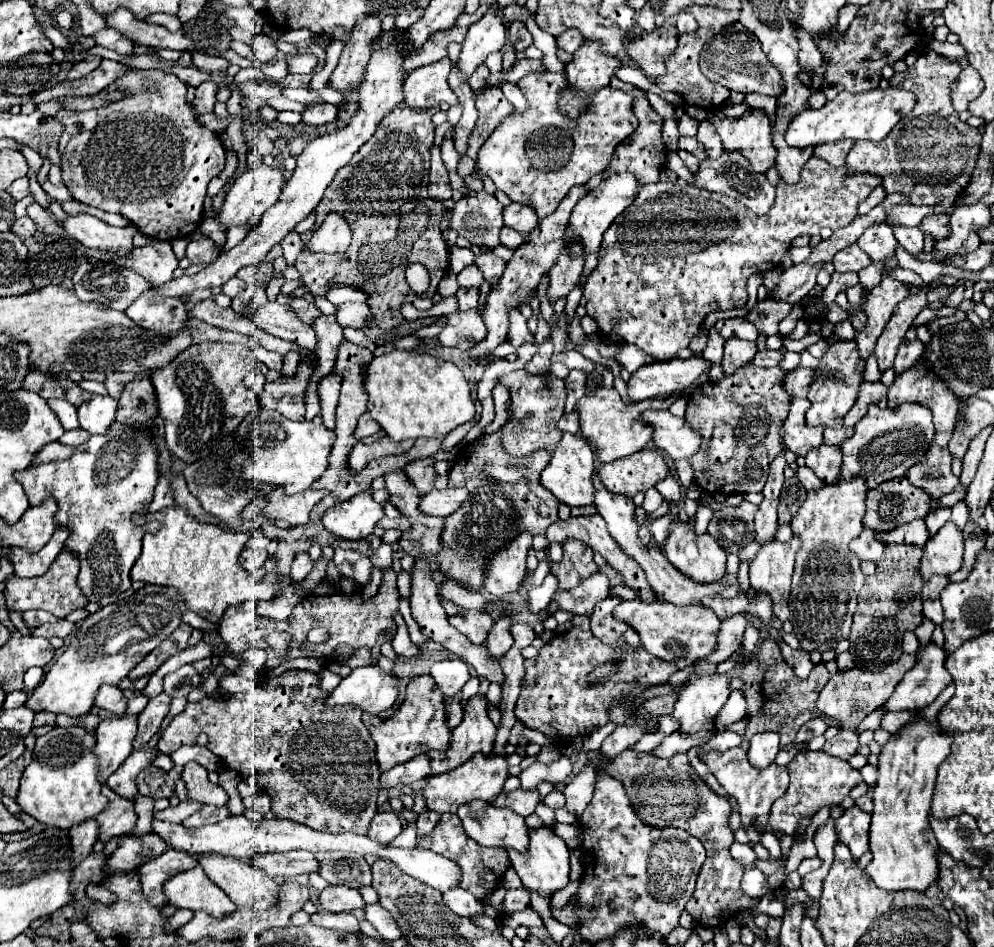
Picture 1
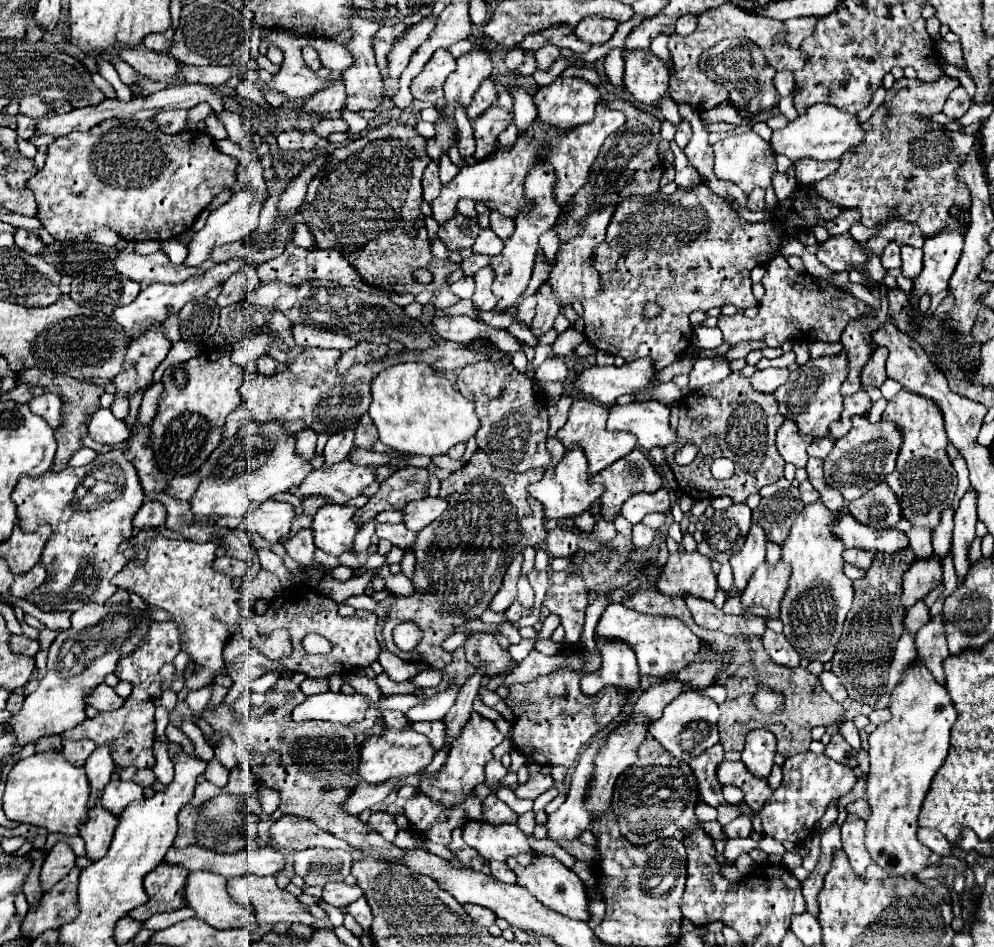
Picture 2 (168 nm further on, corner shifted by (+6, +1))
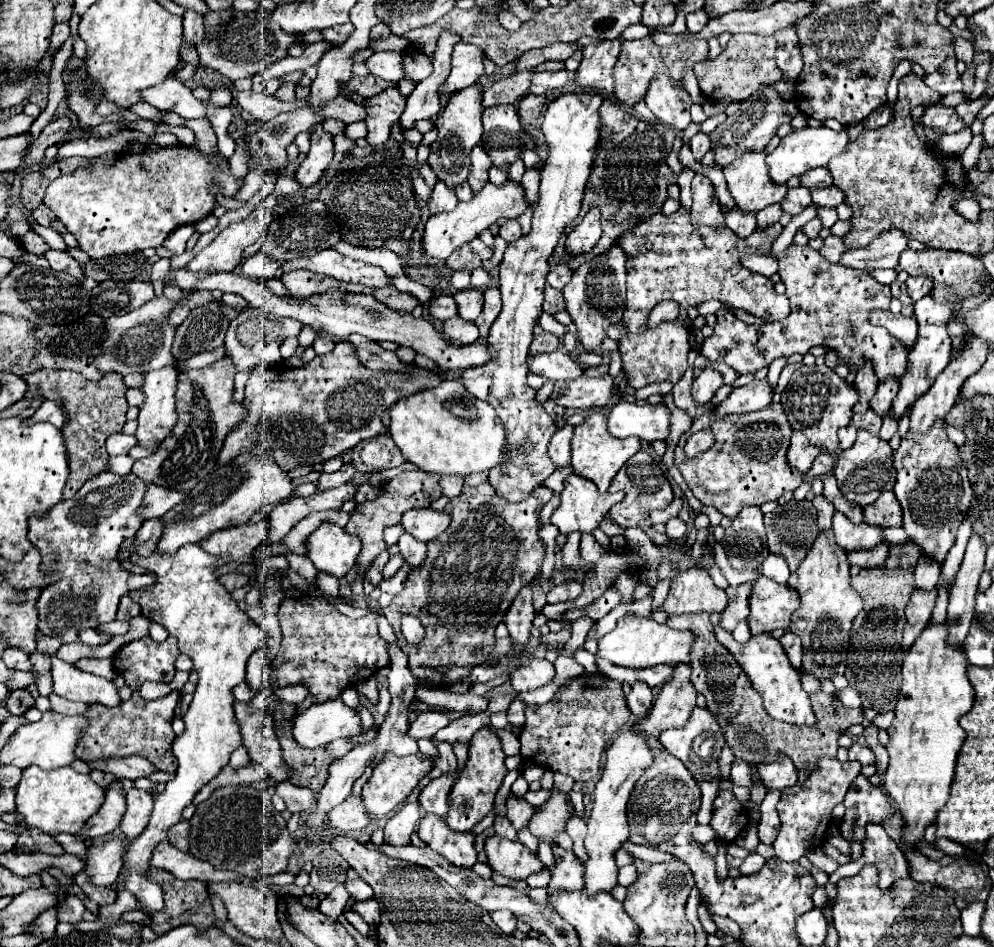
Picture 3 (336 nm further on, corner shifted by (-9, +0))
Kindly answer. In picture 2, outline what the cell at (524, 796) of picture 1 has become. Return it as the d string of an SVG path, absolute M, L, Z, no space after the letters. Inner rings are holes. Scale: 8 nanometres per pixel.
M491 793L483 799L483 821L487 821L487 823L515 823L517 813L513 813L507 803L503 803L497 795Z

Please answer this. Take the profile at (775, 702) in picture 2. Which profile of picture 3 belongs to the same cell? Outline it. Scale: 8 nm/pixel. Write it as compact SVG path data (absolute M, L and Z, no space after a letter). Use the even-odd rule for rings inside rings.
M720 626L714 628L714 634L716 634L718 642L722 646L726 646L728 652L736 658L738 666L746 672L752 688L756 688L756 692L762 696L764 708L772 718L784 720L794 726L814 726L816 724L816 716L814 716L810 698L802 690L802 684L800 684L800 672L796 668L792 668L786 652L784 652L784 648L780 648L778 640L774 640L770 634L760 634L760 636L752 636L748 644L738 644L732 638L732 634L722 630Z

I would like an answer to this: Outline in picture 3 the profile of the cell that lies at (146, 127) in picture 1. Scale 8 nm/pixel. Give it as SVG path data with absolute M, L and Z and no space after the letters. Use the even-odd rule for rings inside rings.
M174 146L154 150L144 150L142 154L126 152L120 154L114 166L104 166L98 158L92 158L92 170L86 172L76 170L72 174L64 174L56 178L44 196L44 204L64 222L70 234L80 242L80 250L84 250L90 258L110 258L118 254L132 254L146 248L158 248L166 240L166 236L182 224L194 224L212 214L216 200L210 194L210 184L216 182L222 186L224 196L234 196L244 180L232 178L230 170L218 170L214 162L210 162L204 154L200 154L194 146Z

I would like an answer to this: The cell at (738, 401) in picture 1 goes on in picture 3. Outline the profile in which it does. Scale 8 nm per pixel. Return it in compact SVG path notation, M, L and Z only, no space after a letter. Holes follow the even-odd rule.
M770 404L758 412L732 414L722 422L714 420L710 410L698 416L684 436L686 438L680 438L674 450L674 464L680 468L692 494L704 506L712 506L728 518L734 518L744 506L762 506L764 502L774 502L782 494L794 492L802 484L802 474L796 472L796 468L792 468L786 460L792 428L780 404ZM704 428L712 428L714 444L696 458L686 458L686 440Z

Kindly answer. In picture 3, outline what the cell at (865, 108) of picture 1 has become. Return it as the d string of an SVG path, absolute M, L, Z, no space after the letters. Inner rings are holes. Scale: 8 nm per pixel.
M804 128L804 130L794 130L788 136L784 136L778 144L778 148L766 156L766 166L770 180L774 184L786 184L792 176L802 176L810 168L820 168L830 162L832 156L842 154L848 144L848 134L846 128L842 132L834 132L830 128Z

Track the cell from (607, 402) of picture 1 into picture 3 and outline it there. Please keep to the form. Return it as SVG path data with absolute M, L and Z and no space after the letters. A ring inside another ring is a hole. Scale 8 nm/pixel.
M590 412L588 418L584 420L584 424L574 428L574 436L572 436L572 468L574 474L580 474L582 478L592 480L600 492L606 492L612 478L616 476L616 472L624 466L624 462L628 458L632 458L636 452L640 452L642 448L642 440L636 438L614 438L608 434L606 430L606 416L602 412Z

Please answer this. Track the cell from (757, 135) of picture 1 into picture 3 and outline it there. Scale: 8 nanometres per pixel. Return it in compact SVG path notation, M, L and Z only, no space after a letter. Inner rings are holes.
M746 152L724 168L728 192L744 214L756 214L770 204L782 204L788 186L774 184L764 164L764 152Z

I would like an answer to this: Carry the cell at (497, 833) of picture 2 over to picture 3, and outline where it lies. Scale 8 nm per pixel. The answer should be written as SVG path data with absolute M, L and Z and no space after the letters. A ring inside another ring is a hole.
M492 836L486 840L484 850L488 856L488 866L510 880L526 880L530 874L538 874L542 870L540 858L520 842Z

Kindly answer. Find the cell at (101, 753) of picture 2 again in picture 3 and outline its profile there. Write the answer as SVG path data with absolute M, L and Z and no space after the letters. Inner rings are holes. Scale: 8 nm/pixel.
M114 782L112 788L106 792L106 800L102 808L88 820L88 824L84 824L84 832L78 832L76 838L86 840L114 832L122 820L124 810L126 810L126 800L120 794L120 784Z

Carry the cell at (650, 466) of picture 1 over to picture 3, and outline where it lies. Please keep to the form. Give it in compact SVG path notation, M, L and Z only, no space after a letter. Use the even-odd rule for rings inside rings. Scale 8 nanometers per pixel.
M646 450L636 452L636 456L632 456L632 460L628 460L628 464L624 464L624 468L620 468L620 476L616 476L616 480L612 480L608 492L618 492L618 490L624 492L624 500L620 504L612 506L608 514L622 528L642 528L642 530L646 530L650 526L648 514L656 508L660 508L660 510L666 508L674 498L670 482L666 480L662 466Z

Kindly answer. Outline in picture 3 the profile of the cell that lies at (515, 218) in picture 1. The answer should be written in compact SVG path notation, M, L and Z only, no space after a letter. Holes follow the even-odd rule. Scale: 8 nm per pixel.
M506 220L504 226L500 226L500 236L506 240L506 242L512 242L512 240L518 240L522 234L520 234L520 224L516 220Z

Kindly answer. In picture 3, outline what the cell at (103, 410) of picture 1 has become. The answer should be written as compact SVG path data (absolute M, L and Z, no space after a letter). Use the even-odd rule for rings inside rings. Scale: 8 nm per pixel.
M112 434L108 440L106 440L106 450L110 456L120 456L120 454L128 454L130 448L136 446L136 438L134 436L128 436L128 434Z

